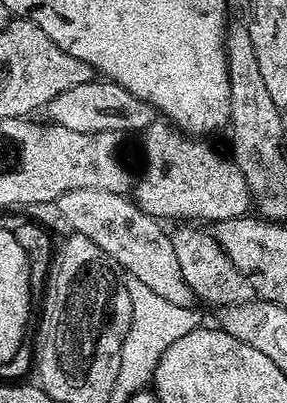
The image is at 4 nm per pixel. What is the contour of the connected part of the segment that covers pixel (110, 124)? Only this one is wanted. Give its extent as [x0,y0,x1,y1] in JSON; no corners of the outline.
[46,77,158,135]

